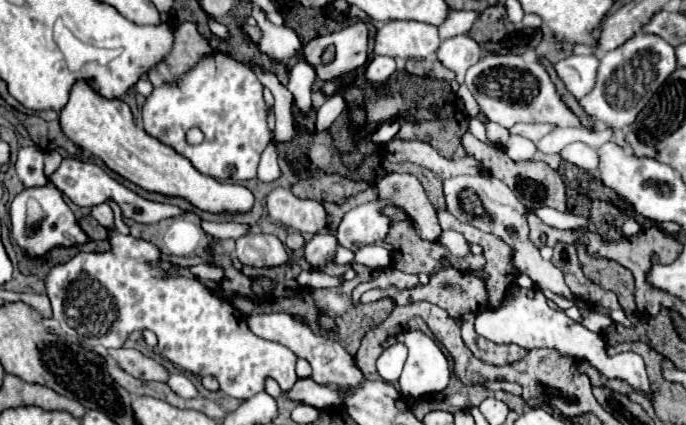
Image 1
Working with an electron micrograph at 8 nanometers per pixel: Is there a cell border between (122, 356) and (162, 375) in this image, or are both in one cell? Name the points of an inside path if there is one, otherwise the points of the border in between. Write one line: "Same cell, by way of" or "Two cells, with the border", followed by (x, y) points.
Same cell, by way of (138, 360)

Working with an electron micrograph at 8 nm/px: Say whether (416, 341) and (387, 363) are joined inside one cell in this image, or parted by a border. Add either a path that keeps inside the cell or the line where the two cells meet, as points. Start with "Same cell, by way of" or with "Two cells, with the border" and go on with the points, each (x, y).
Two cells, with the border (383, 347), (391, 346), (396, 342), (403, 342), (405, 347), (408, 347), (408, 357), (399, 381)

